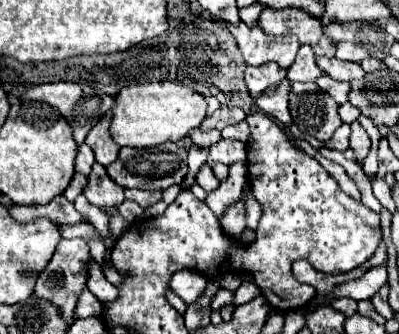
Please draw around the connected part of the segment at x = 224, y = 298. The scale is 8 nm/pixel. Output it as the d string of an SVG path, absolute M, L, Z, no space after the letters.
M221 288L217 294L215 295L215 298L213 298L213 302L211 303L211 308L213 310L219 309L223 305L232 304L233 302L233 293Z

